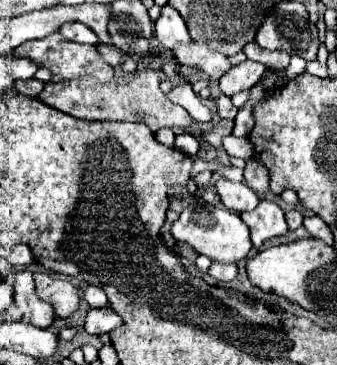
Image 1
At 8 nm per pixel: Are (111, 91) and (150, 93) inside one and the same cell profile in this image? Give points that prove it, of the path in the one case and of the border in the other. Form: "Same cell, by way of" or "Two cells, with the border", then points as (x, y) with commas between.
Same cell, by way of (130, 94)

